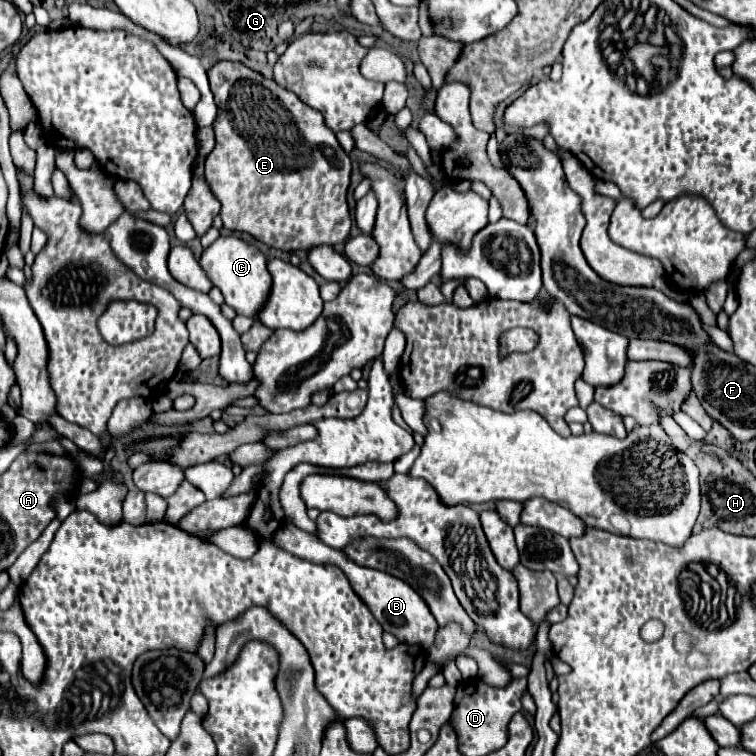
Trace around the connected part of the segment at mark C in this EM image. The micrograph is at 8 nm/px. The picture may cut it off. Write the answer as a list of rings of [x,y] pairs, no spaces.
[[[221,236],[215,244],[211,244],[203,252],[203,256],[199,260],[201,268],[205,270],[205,274],[213,282],[213,286],[217,286],[221,290],[225,304],[231,306],[237,314],[247,316],[247,318],[257,318],[271,294],[273,276],[267,268],[267,262],[269,260],[265,258],[265,254],[261,254],[257,248],[245,244],[237,236]]]

